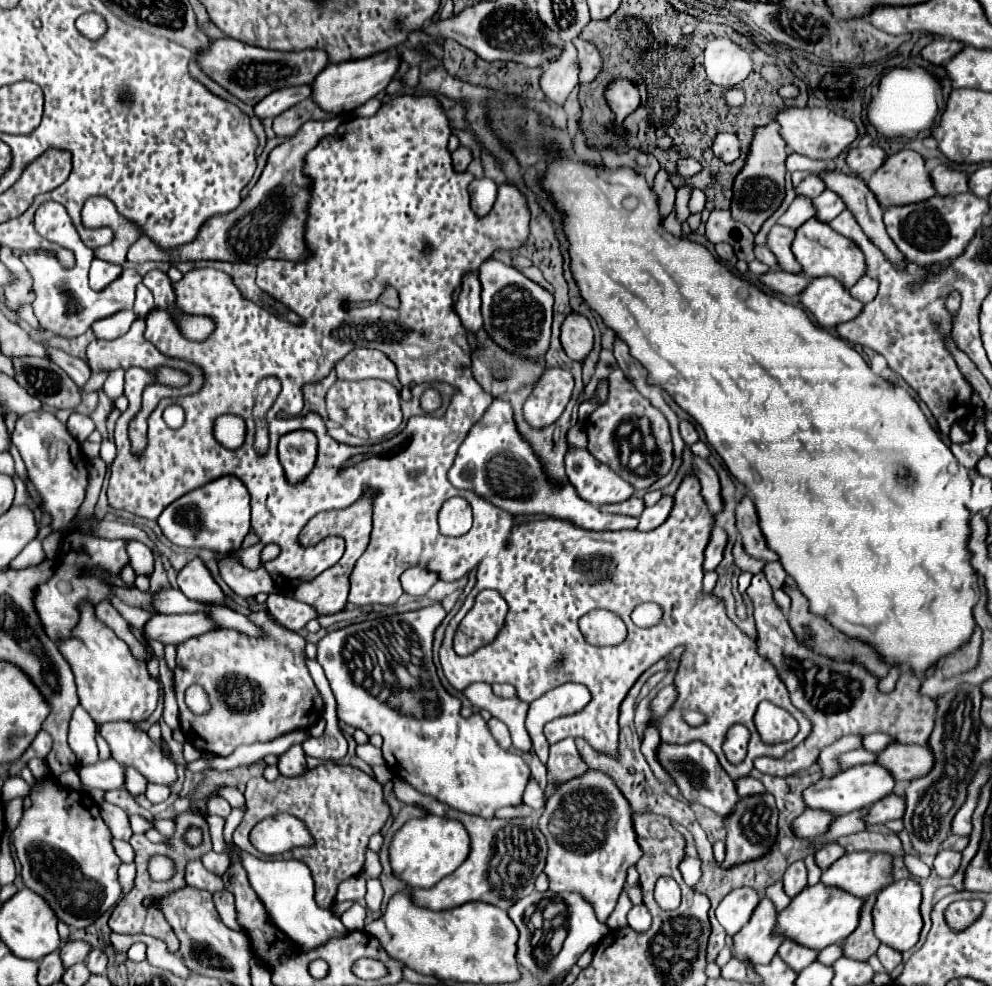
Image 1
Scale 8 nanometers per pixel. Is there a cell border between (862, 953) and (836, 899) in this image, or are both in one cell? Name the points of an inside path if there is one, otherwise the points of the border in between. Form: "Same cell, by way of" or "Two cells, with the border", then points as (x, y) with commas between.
Two cells, with the border (842, 943), (845, 938), (850, 937), (858, 929), (864, 899)

